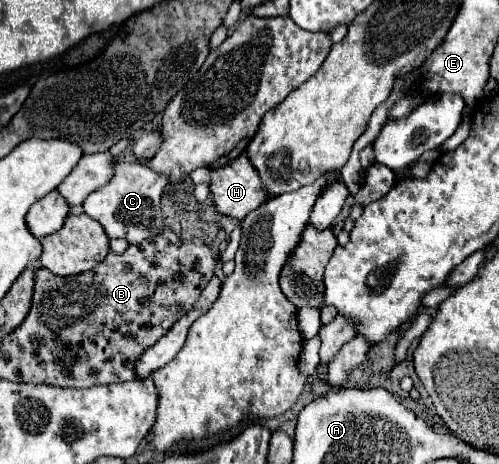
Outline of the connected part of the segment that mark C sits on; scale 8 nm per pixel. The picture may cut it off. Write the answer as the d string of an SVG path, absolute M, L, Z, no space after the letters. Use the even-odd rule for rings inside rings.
M115 162L115 176L109 184L89 194L83 202L87 216L97 220L109 238L123 238L129 244L139 244L149 240L149 236L159 234L165 228L161 210L161 192L167 186L165 176L155 174L145 164L135 162Z

